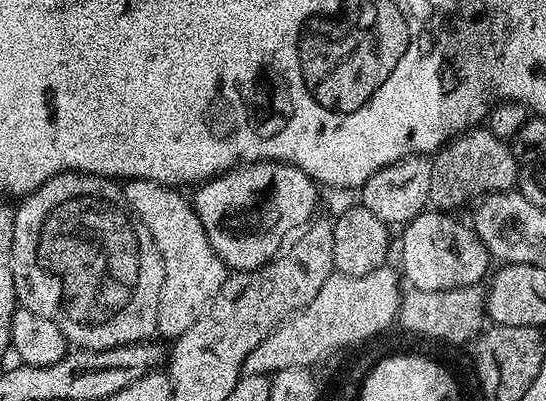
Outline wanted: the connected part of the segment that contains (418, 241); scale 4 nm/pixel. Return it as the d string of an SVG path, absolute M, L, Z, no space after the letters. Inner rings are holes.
M425 210L418 214L418 218L403 225L399 267L403 279L407 283L409 280L412 283L409 285L415 291L450 290L480 284L489 275L490 257L486 246L467 223L459 224L454 217L455 215L439 210Z

